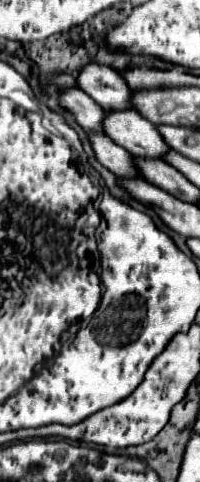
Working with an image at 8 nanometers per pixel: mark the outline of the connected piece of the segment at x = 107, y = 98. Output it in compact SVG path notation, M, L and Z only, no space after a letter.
M83 66L83 70L77 76L77 88L81 88L87 96L95 98L95 102L99 102L99 106L103 106L105 110L131 108L131 88L109 66Z

